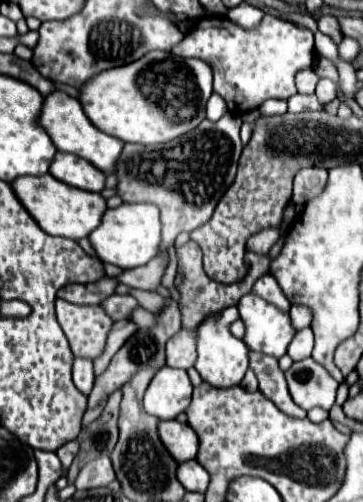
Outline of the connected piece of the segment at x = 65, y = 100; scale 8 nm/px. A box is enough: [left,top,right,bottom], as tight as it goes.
[38,90,124,174]

